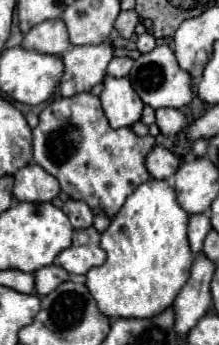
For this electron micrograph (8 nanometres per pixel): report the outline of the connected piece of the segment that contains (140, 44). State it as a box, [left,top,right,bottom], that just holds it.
[137,32,155,54]

